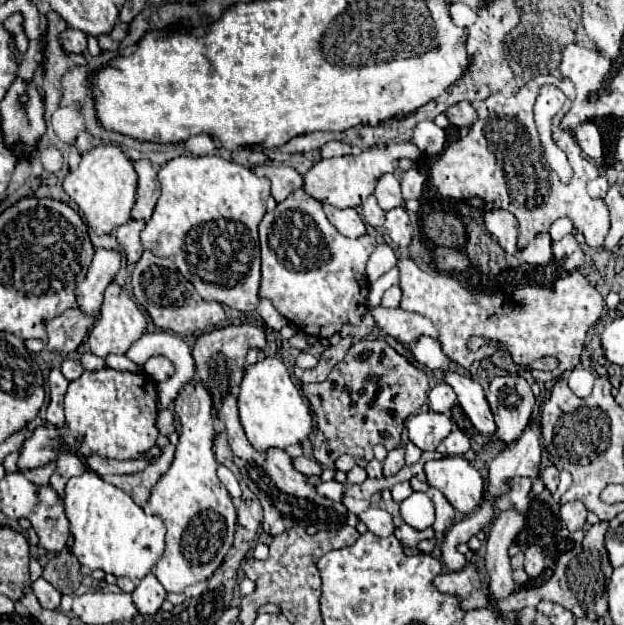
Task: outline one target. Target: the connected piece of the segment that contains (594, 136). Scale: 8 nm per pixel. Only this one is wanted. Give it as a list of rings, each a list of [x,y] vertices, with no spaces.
[[[586,122],[576,130],[576,142],[586,156],[594,160],[602,158],[602,136],[594,126],[594,122]]]

